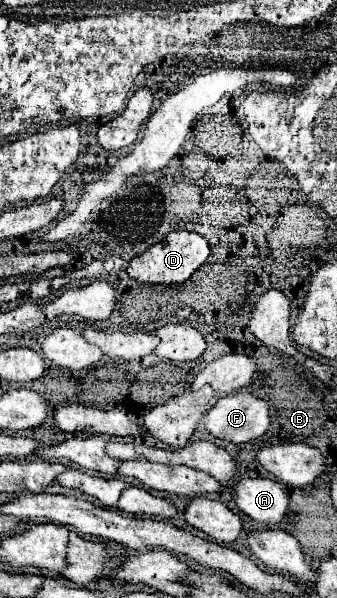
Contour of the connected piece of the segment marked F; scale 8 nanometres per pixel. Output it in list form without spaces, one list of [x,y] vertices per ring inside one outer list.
[[[236,392],[220,398],[206,414],[206,430],[236,444],[260,438],[270,428],[270,408],[266,400]]]

